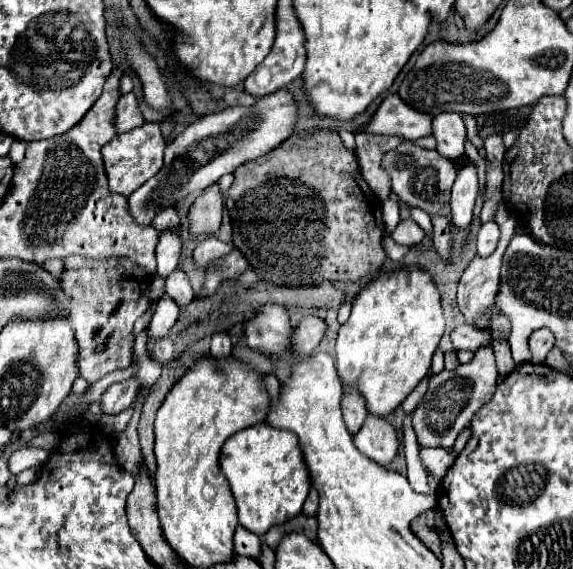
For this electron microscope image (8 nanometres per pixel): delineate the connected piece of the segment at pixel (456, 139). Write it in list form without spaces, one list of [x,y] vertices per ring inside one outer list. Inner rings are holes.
[[[441,113],[437,117],[433,117],[431,121],[433,127],[433,137],[437,141],[437,151],[447,157],[447,159],[459,159],[463,157],[465,149],[465,125],[459,113]]]

